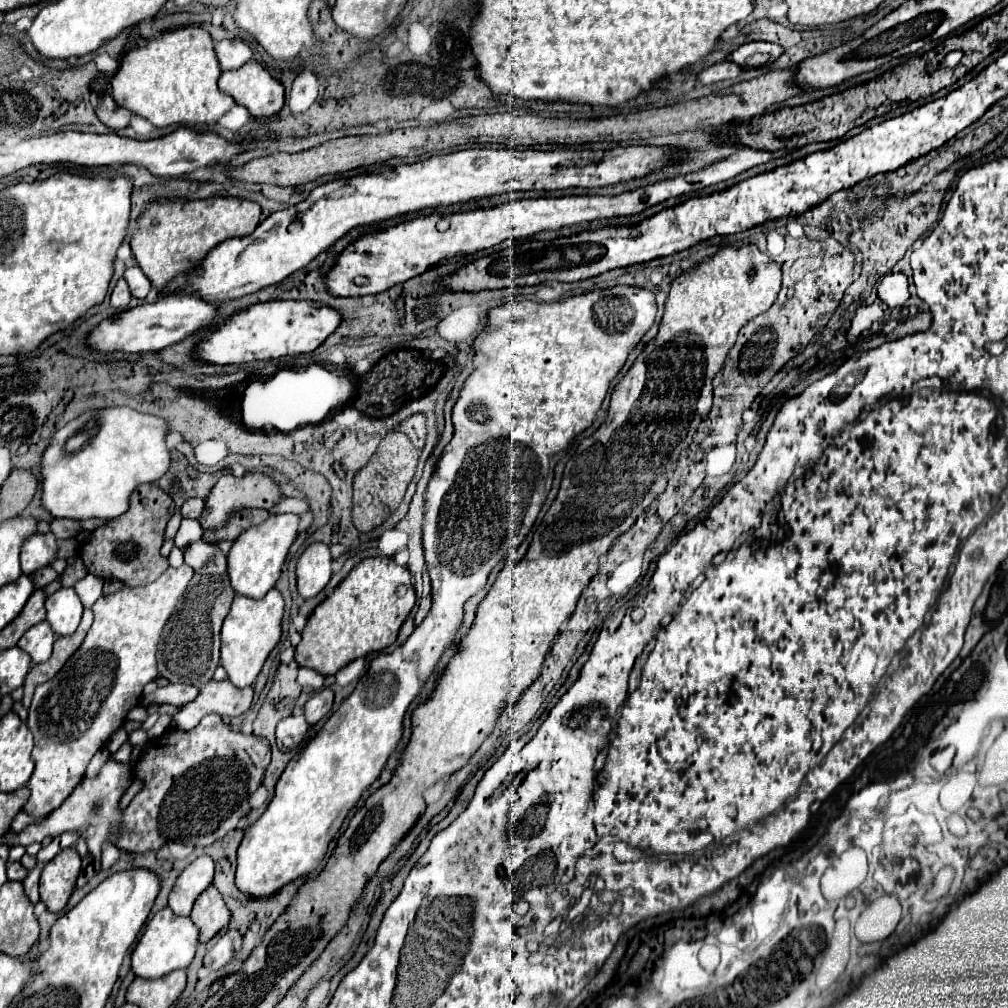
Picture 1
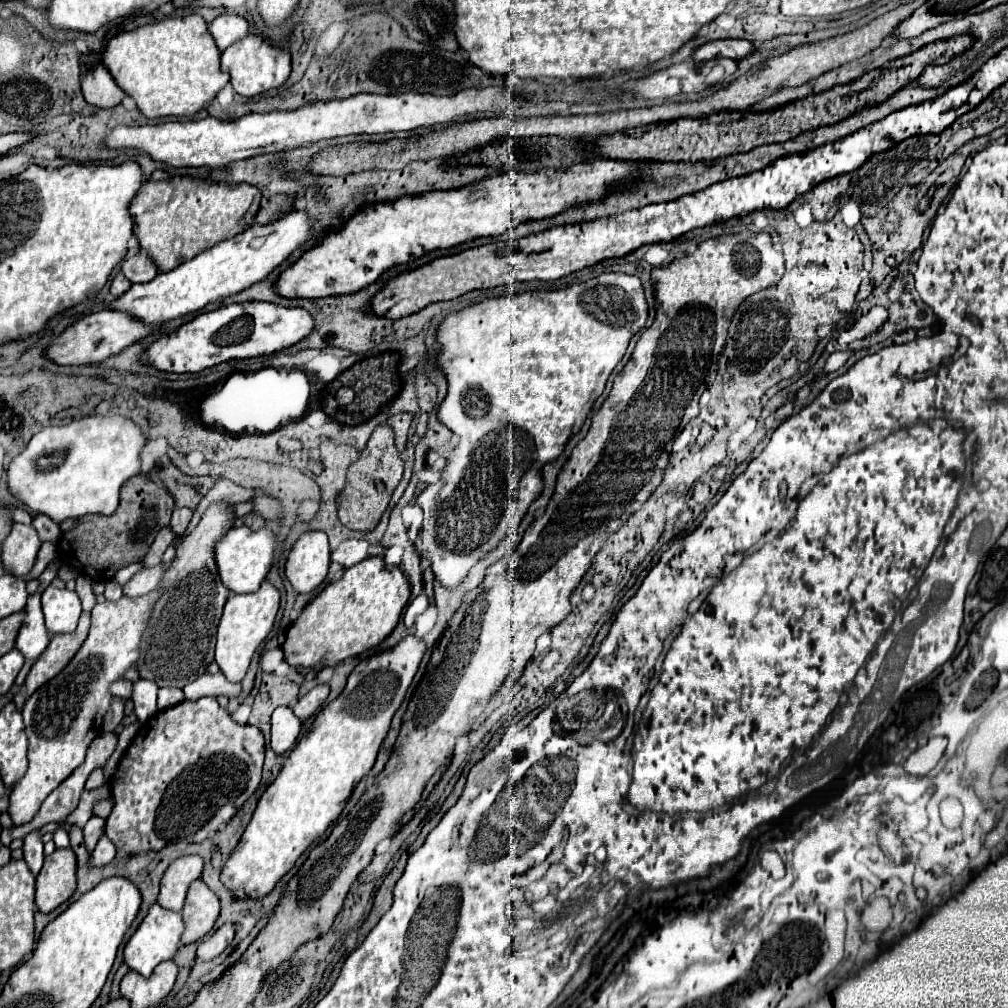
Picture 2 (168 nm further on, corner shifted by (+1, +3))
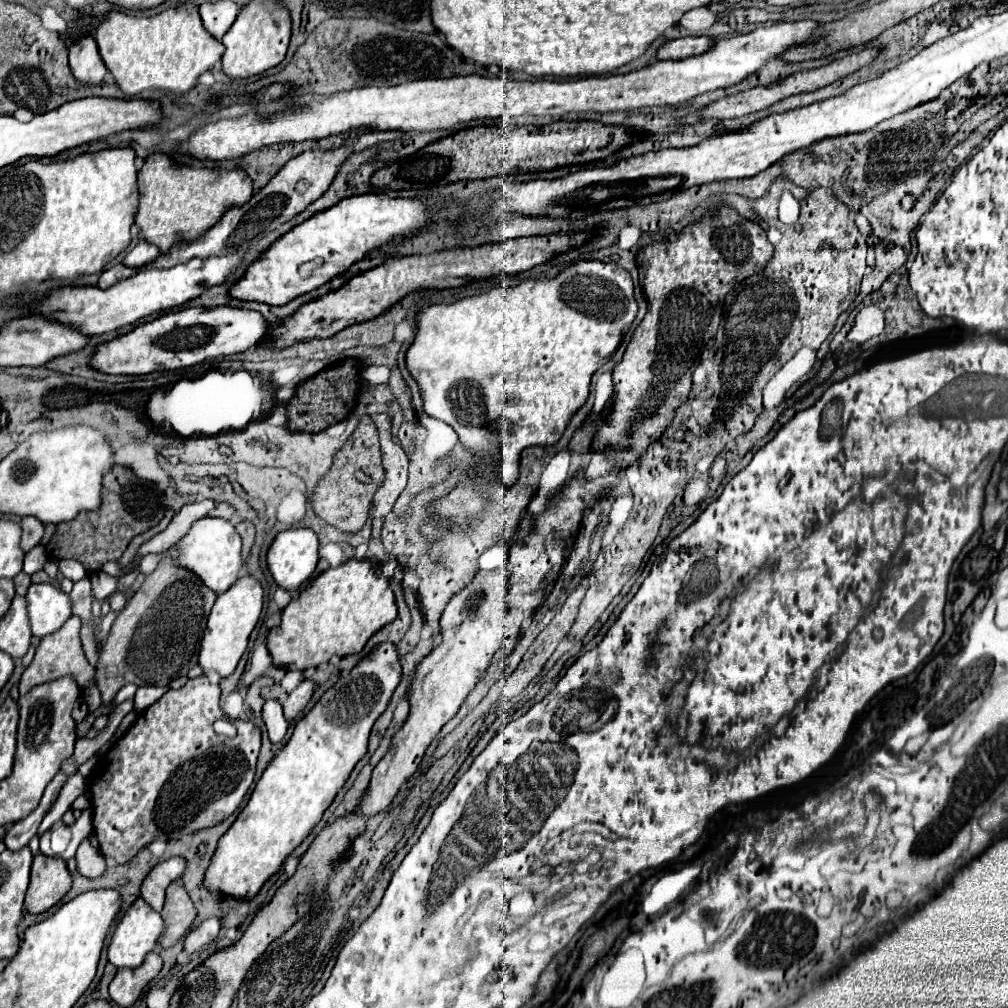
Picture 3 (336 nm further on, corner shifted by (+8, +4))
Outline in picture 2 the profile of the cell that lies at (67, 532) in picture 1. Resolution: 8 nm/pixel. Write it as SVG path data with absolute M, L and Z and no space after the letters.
M37 514L35 518L33 518L33 526L35 526L35 530L37 530L37 534L39 534L39 538L45 542L45 540L49 540L49 542L57 542L57 538L61 536L61 528L51 520L51 518L47 518L47 516L43 516L43 514Z

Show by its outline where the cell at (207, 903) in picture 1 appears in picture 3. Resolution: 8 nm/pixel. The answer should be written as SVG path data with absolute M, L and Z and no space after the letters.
M172 883L166 889L166 905L160 915L166 921L166 931L164 937L160 937L160 947L172 947L188 933L196 919L196 907L180 883Z

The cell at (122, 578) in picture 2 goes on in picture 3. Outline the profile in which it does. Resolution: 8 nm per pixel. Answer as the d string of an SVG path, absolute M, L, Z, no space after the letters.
M50 583L30 585L26 593L32 635L44 637L58 631L72 615L70 595Z

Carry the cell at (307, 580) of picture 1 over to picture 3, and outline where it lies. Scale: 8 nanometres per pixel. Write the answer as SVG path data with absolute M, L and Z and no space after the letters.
M288 529L268 549L268 569L278 587L296 591L318 565L318 537L312 529Z

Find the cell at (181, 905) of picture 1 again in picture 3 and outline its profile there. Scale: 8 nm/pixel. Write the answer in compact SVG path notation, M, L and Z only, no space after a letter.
M170 857L162 863L158 863L148 877L142 883L142 899L154 909L162 911L164 899L166 899L166 887L180 879L182 873L186 871L186 861L182 857Z

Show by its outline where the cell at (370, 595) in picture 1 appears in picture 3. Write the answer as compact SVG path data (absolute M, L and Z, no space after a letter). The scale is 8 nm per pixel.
M348 559L338 567L320 573L282 611L280 627L268 633L268 651L276 667L308 669L328 663L332 655L360 653L366 641L398 617L390 579L368 559Z

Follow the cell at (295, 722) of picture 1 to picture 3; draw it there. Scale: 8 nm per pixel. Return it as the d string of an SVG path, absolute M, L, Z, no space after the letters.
M266 701L264 709L262 709L262 719L266 723L270 741L280 743L284 739L284 735L286 735L286 729L288 729L288 721L284 719L282 705L278 701Z

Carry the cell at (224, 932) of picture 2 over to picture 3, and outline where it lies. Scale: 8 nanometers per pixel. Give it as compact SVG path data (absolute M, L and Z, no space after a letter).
M212 917L208 921L204 921L200 927L194 927L184 941L184 951L186 953L194 953L198 949L202 949L204 945L210 945L220 933L220 919Z

